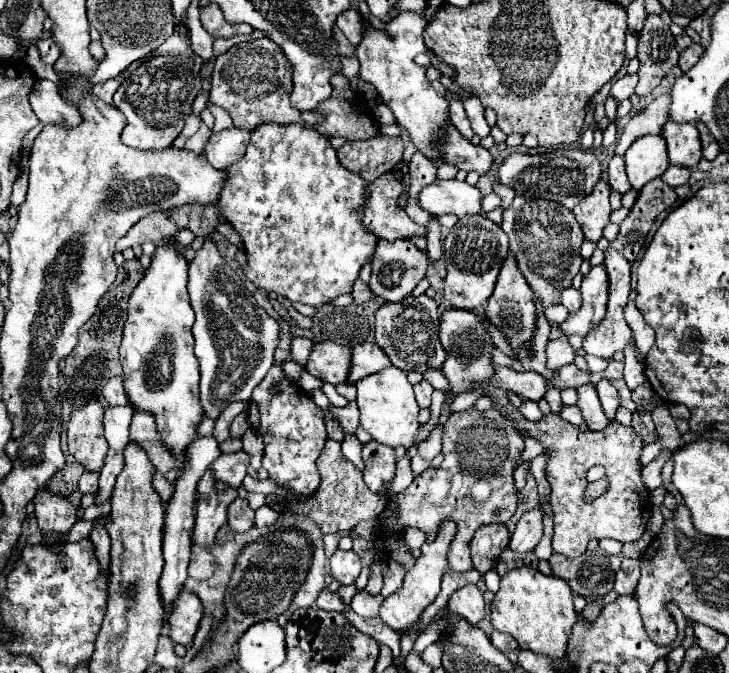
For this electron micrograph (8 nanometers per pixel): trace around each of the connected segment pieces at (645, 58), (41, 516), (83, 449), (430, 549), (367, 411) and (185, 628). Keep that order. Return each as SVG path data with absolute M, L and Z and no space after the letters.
M647 15L645 29L639 33L637 59L641 63L637 75L637 95L649 95L653 87L661 83L669 69L677 65L679 53L675 47L675 37L659 15Z
M43 489L35 497L35 517L37 517L39 531L43 535L57 533L59 535L59 541L57 543L63 543L67 531L77 523L79 513L67 501L67 497L55 495L55 493Z
M89 401L71 413L67 443L71 455L87 471L101 471L107 457L107 441L103 437L103 407L99 401Z
M443 521L443 527L439 531L439 537L433 541L433 543L427 543L421 547L423 555L417 559L417 563L413 565L413 569L405 575L405 581L403 581L403 587L399 591L395 591L393 595L389 595L381 609L379 609L379 617L383 619L385 625L389 625L393 631L397 633L405 633L407 629L411 629L417 621L419 621L419 615L435 601L435 597L439 595L439 589L441 589L441 577L443 573L451 571L449 569L449 563L447 563L447 547L451 543L455 535L455 523L451 521Z
M385 367L379 373L363 377L357 387L357 407L361 411L361 425L365 431L371 433L371 437L379 443L387 443L391 447L403 445L405 449L411 447L413 437L419 429L417 415L419 415L419 405L415 403L413 387L407 381L407 375L399 371L397 367Z
M181 591L173 603L173 609L171 609L171 615L167 621L169 623L169 637L175 643L191 645L201 617L203 617L201 599L195 593Z

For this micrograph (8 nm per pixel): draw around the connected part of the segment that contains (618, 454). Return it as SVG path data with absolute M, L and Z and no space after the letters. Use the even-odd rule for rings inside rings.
M483 383L475 385L475 387L483 387L485 389L485 395L495 403L497 411L503 417L513 421L513 425L521 433L521 437L533 437L539 443L549 443L549 449L547 449L549 451L549 459L547 459L545 475L547 475L547 481L551 485L551 507L553 507L553 521L555 521L555 533L553 533L553 551L555 553L561 553L561 555L567 555L567 557L575 559L575 557L583 555L583 551L587 549L587 543L591 539L597 539L597 541L599 539L615 539L615 541L621 541L621 543L629 543L629 541L637 541L643 535L647 519L651 517L651 507L653 505L651 505L651 495L649 495L649 491L643 485L641 465L637 461L639 455L641 455L643 443L635 435L633 427L623 427L621 423L611 421L611 425L605 427L603 431L581 431L575 425L571 425L565 419L561 419L559 415L547 415L541 421L531 423L509 403L509 397L507 397L505 391L499 391L499 389L489 387L489 385L485 387ZM593 465L603 465L607 469L609 489L599 499L589 503L589 501L583 499L583 493L587 489L585 475L587 475L587 471Z

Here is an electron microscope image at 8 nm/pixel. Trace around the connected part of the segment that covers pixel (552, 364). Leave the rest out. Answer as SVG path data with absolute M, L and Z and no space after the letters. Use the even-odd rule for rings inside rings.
M561 335L555 341L547 343L547 369L557 371L565 365L571 365L575 361L575 349L569 345L567 335Z

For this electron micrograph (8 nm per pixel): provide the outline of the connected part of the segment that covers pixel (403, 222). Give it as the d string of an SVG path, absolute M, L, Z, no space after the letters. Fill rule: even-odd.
M391 171L369 183L361 225L375 237L387 241L407 239L411 235L425 235L425 229L419 229L419 225L413 223L407 213L399 209L397 201L401 193L403 185Z

